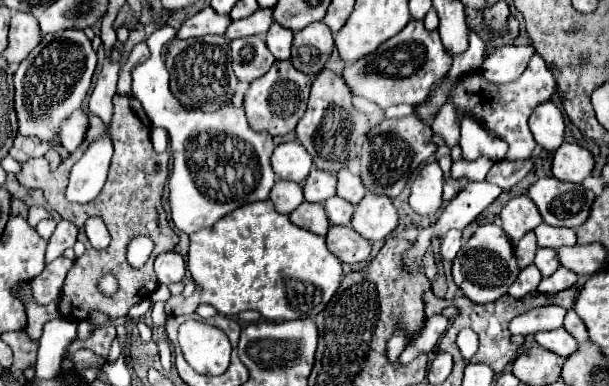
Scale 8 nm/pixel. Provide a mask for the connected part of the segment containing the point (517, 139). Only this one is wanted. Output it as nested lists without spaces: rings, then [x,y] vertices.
[[[534,53],[526,71],[514,83],[494,85],[482,77],[482,71],[474,71],[454,83],[450,99],[454,99],[454,103],[460,107],[460,119],[464,115],[470,115],[484,127],[490,127],[496,133],[500,133],[502,139],[510,145],[506,159],[512,161],[512,159],[528,159],[532,149],[536,147],[536,141],[528,129],[528,117],[540,101],[548,101],[552,97],[554,89],[556,89],[556,81],[554,81],[550,69],[546,67],[544,59],[538,53]]]

